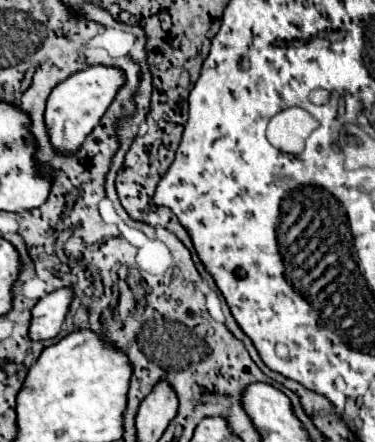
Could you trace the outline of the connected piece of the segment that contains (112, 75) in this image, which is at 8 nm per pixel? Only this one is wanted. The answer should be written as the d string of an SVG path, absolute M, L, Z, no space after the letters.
M92 66L88 70L82 70L64 82L60 82L52 96L48 96L46 102L46 132L50 136L50 144L58 154L72 156L80 150L86 136L94 130L94 126L104 116L106 108L114 100L118 88L124 84L124 72L118 68L106 68L106 66Z

